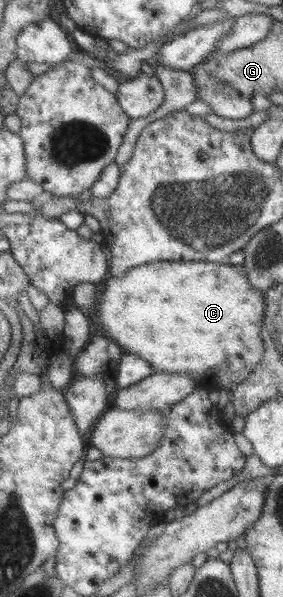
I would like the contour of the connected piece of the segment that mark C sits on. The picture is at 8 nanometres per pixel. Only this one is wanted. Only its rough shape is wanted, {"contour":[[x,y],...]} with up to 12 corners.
{"contour":[[242,265],[108,275],[92,317],[152,372],[232,392],[263,359]]}

